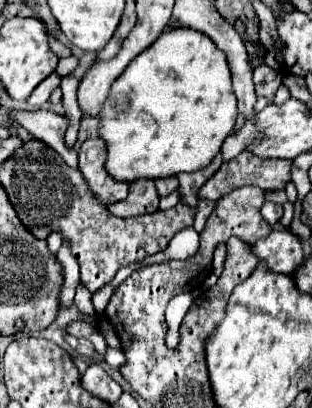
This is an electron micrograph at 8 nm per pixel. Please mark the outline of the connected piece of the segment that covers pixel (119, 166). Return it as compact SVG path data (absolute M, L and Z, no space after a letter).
M178 28L164 32L148 50L138 54L116 78L100 110L98 136L106 144L106 172L116 182L158 180L180 172L196 172L210 164L220 152L224 138L232 132L238 102L232 90L226 54L198 30Z

